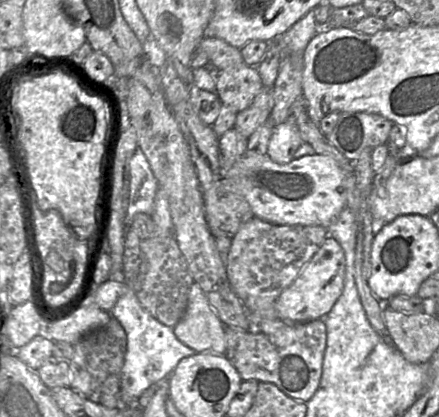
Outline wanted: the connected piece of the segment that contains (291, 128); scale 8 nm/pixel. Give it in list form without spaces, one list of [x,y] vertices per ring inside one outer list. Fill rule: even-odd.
[[[290,114],[285,122],[273,128],[267,154],[272,161],[287,164],[294,159],[294,154],[302,143],[298,125]]]

